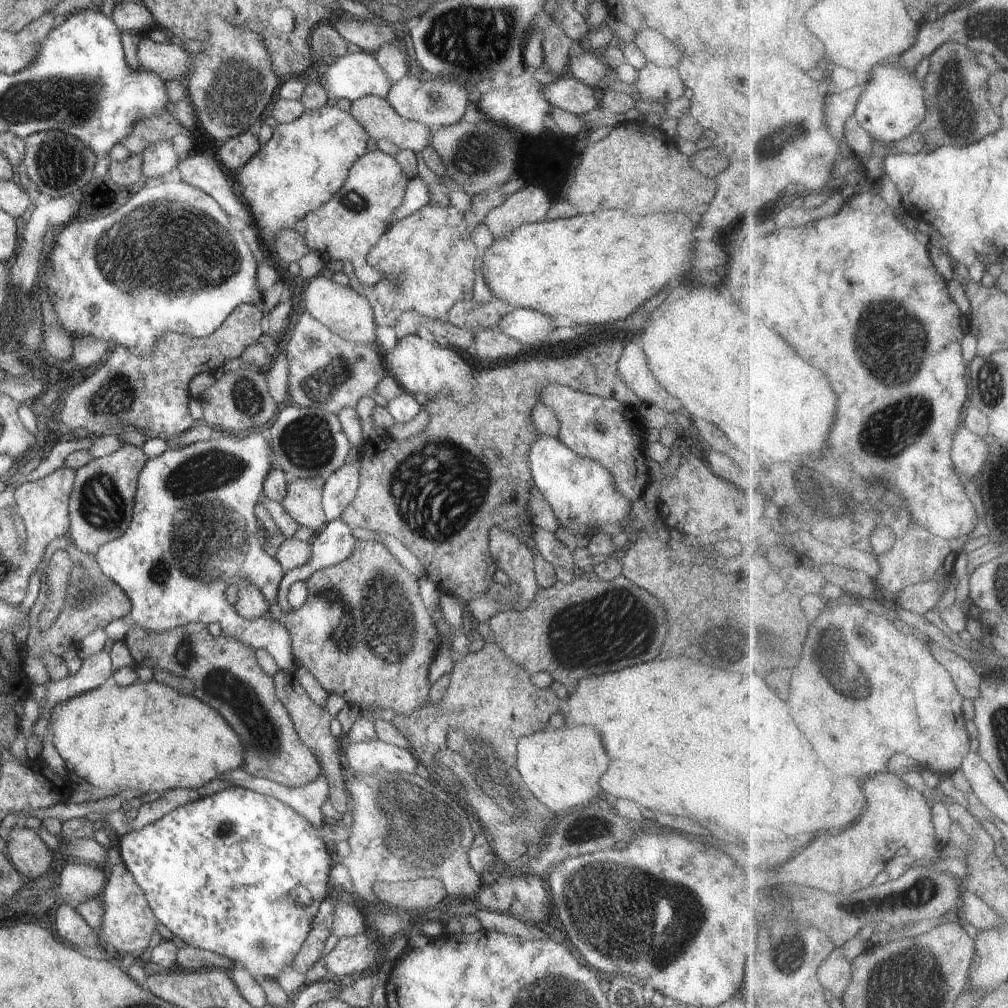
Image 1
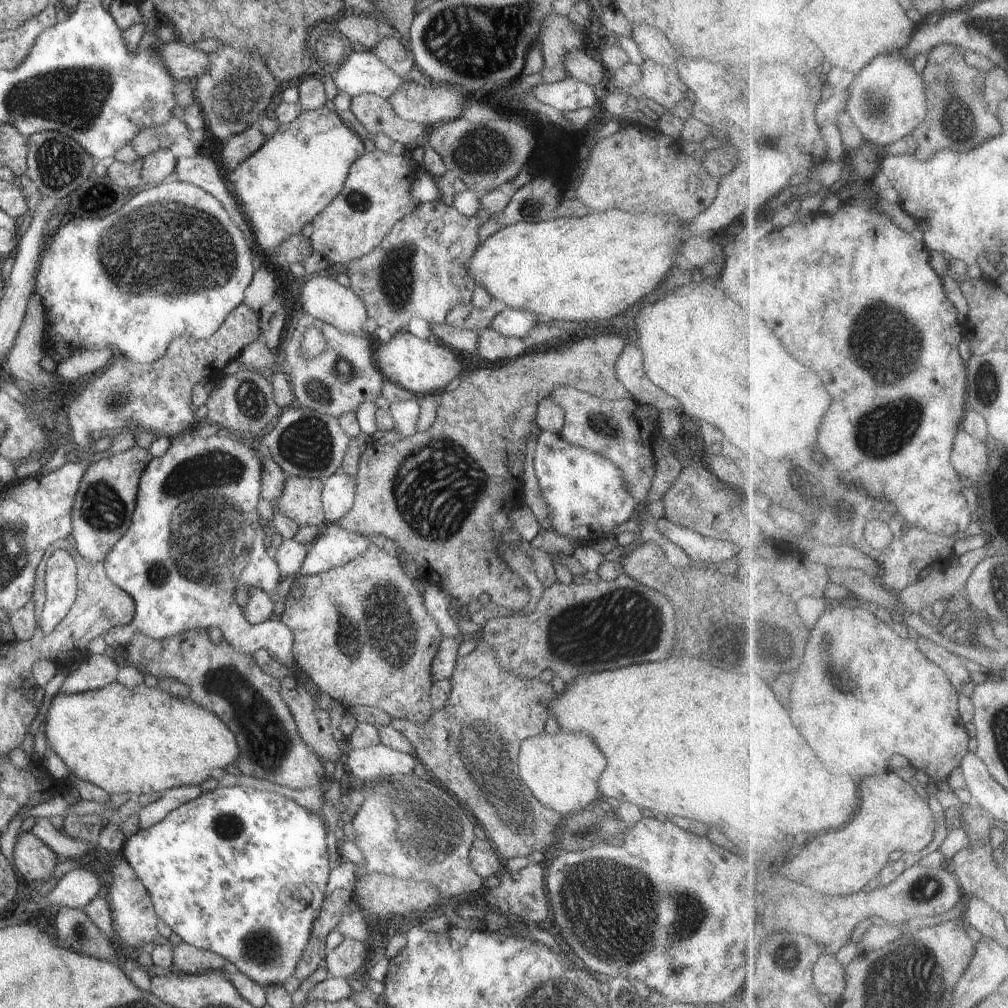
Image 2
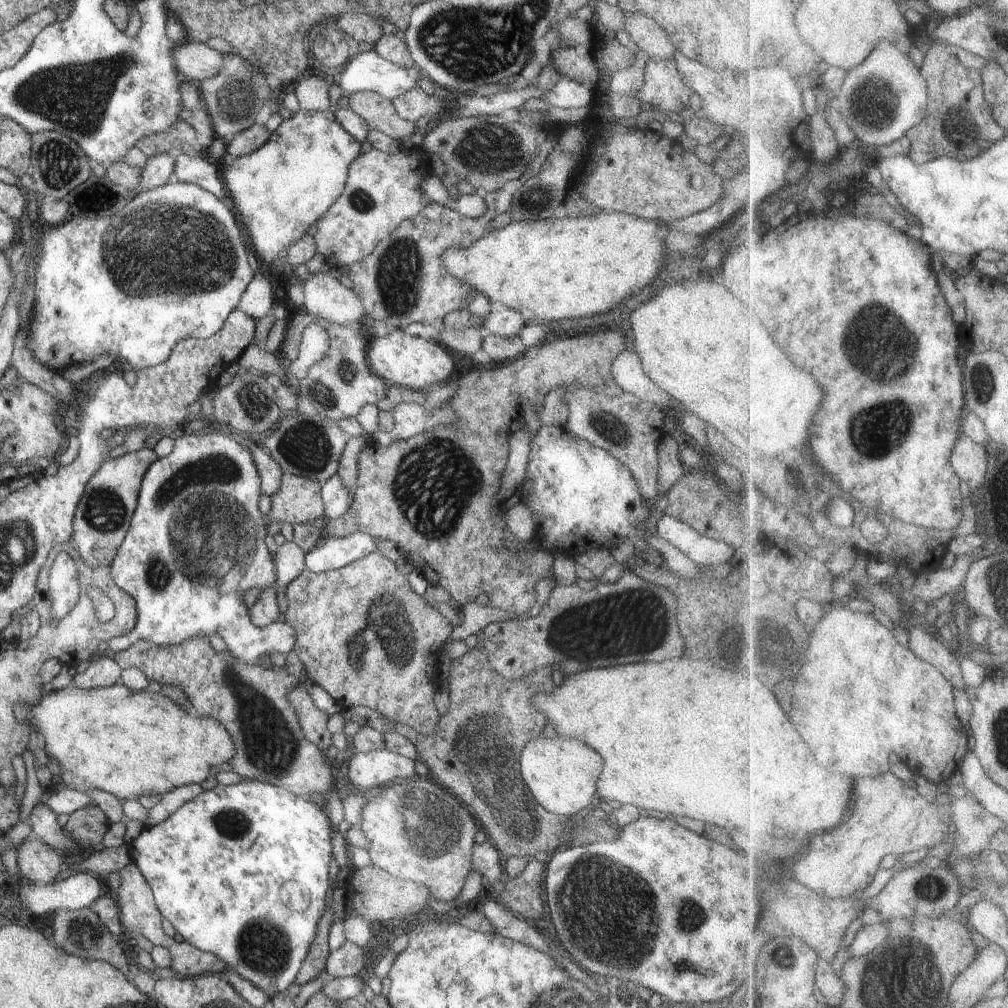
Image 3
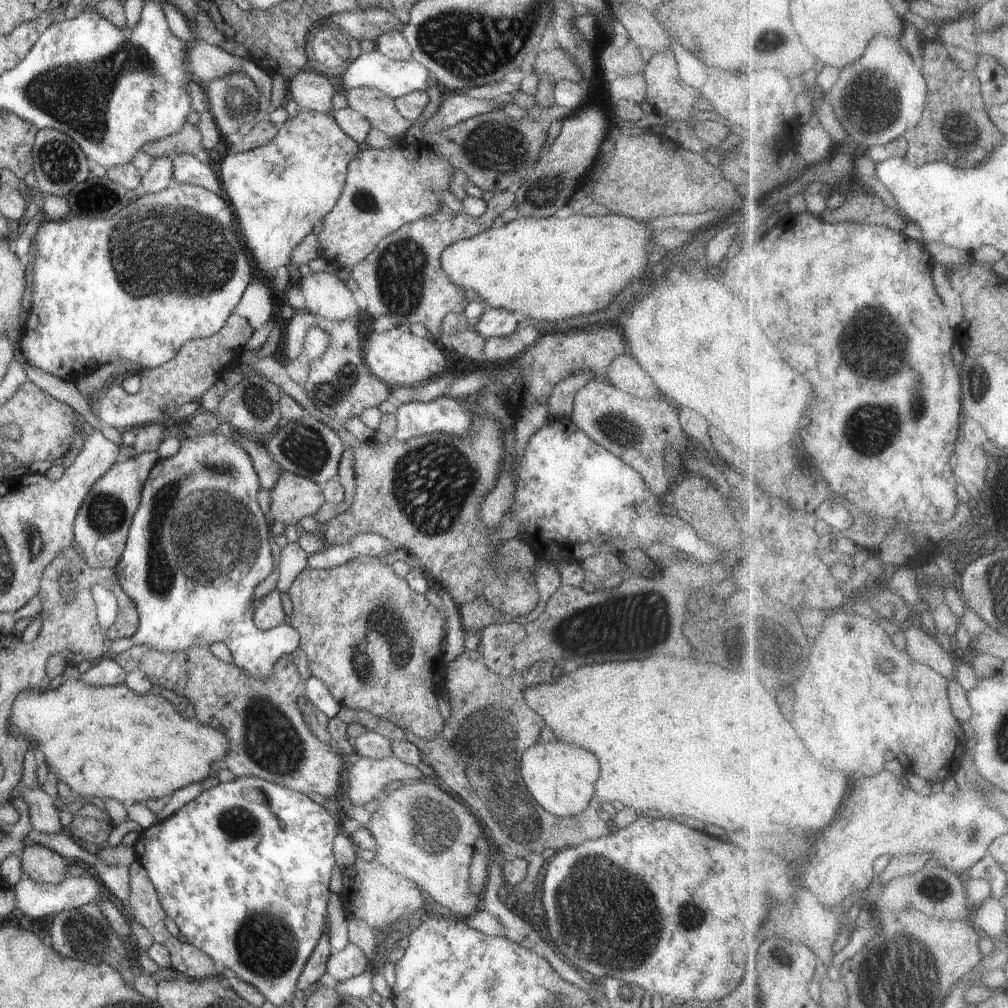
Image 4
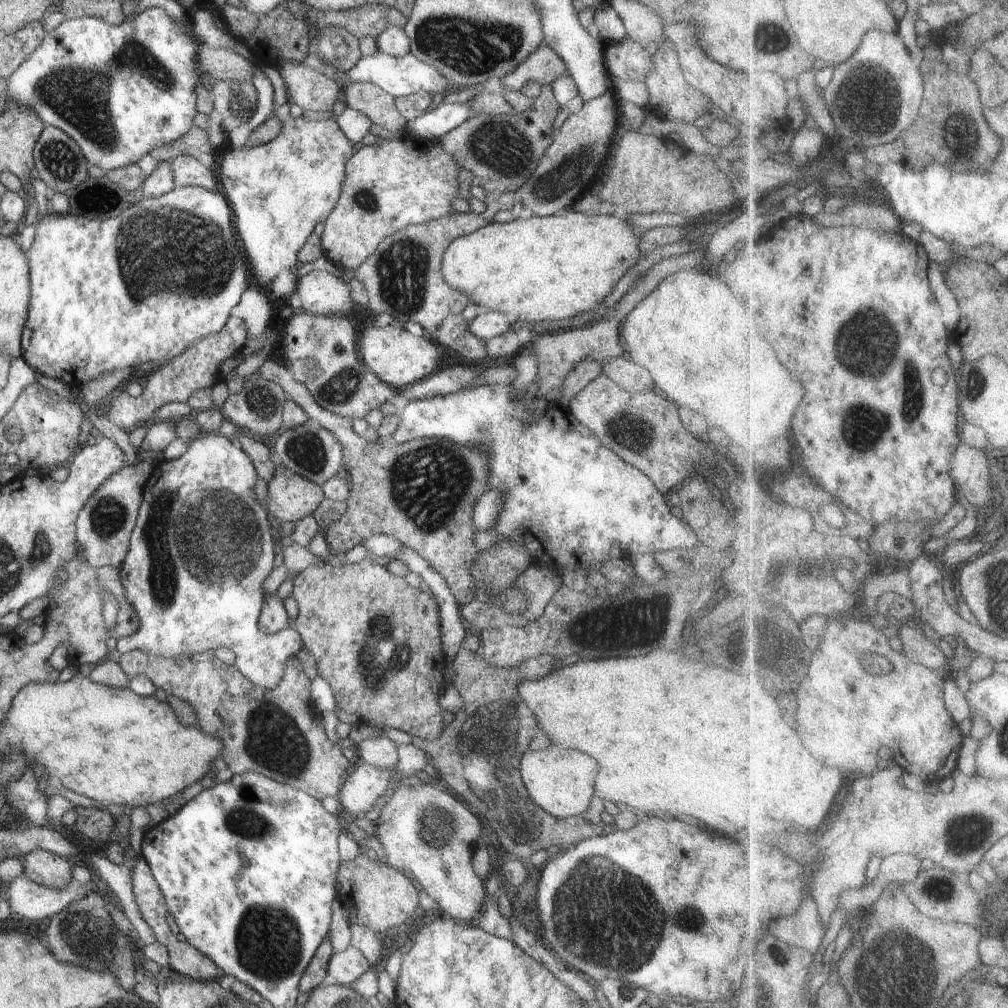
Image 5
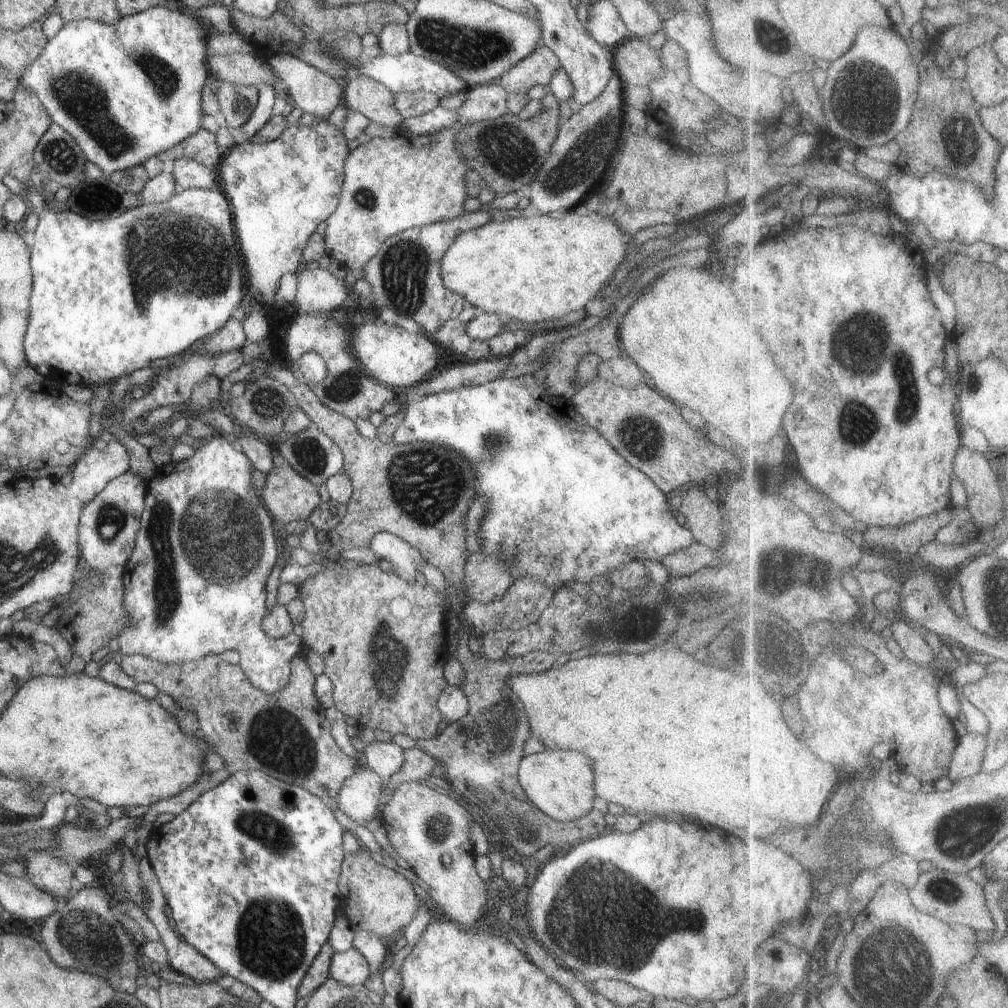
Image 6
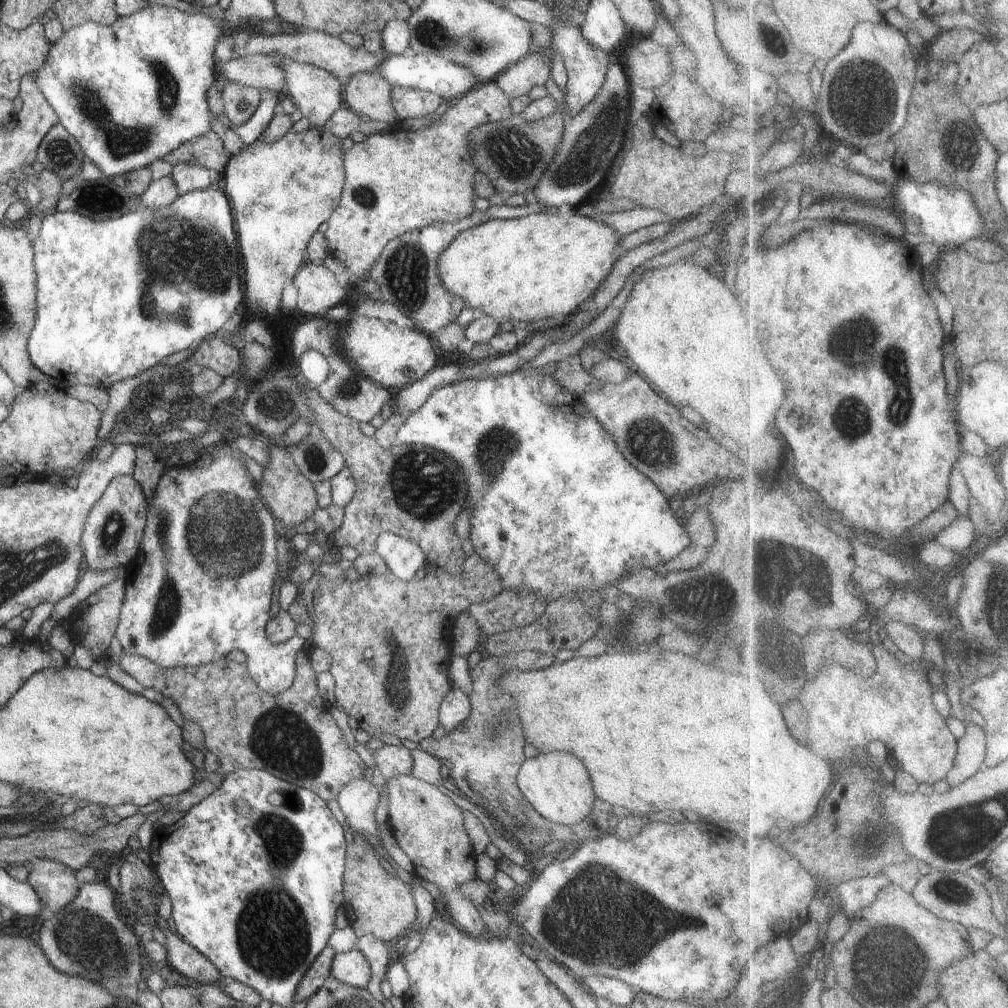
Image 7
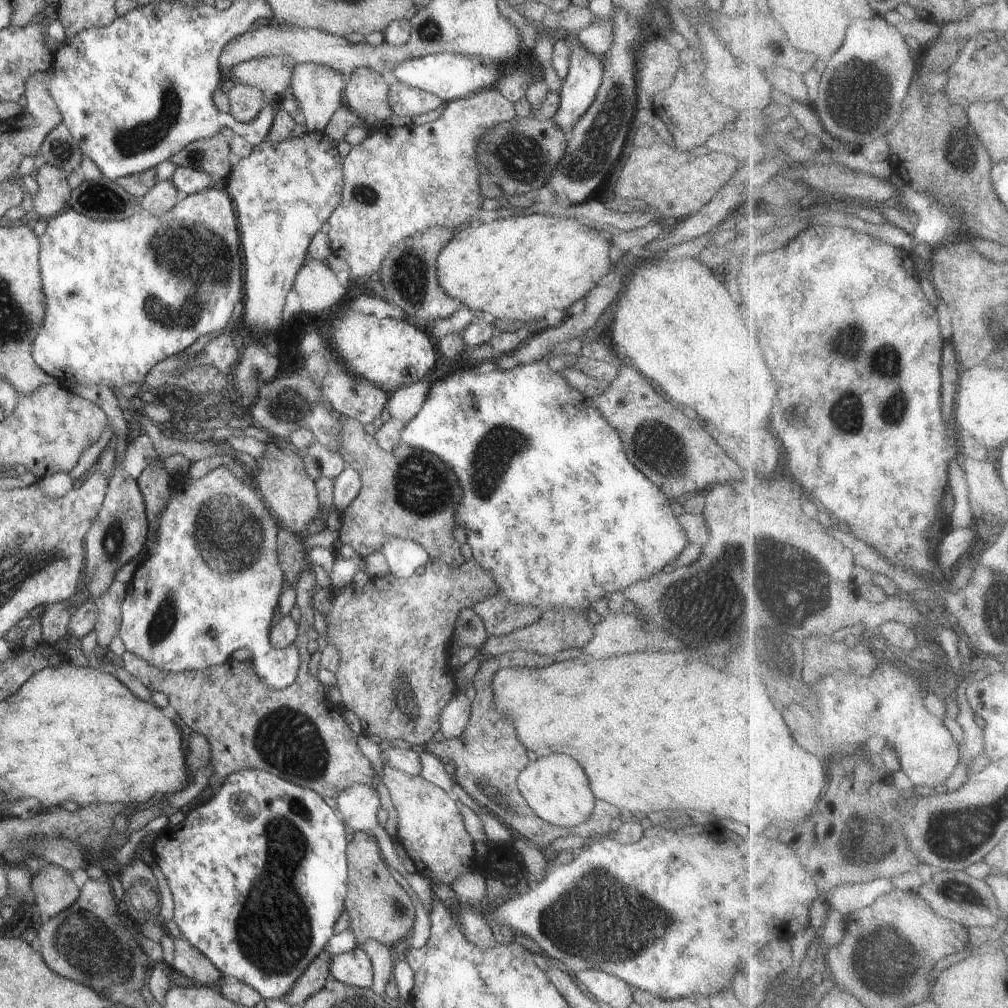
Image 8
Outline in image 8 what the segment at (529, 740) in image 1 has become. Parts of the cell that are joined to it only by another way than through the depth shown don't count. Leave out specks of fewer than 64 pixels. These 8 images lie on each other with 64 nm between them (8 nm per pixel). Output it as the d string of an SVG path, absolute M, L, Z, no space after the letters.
M568 756L538 757L532 761L517 778L517 787L533 810L533 813L544 822L559 827L575 827L586 822L595 809L593 795L584 769Z

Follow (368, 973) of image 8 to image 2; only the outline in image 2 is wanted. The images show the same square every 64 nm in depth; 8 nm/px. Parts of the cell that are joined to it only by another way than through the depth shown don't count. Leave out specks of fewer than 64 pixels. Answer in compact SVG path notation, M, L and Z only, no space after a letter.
M345 938L342 944L327 953L324 967L329 976L353 978L369 956L370 952L363 942Z

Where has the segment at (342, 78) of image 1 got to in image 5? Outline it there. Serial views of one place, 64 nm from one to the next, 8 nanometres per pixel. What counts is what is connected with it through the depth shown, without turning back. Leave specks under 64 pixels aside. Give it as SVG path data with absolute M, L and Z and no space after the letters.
M376 52L374 55L367 55L347 71L348 78L352 83L365 82L374 83L382 90L391 94L394 98L426 91L434 94L443 94L452 91L451 82L431 64L418 60L411 52L404 56L392 56L386 53Z

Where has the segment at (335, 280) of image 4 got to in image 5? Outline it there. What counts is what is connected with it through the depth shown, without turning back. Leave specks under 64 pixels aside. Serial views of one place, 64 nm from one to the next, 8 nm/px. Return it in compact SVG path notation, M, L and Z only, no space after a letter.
M326 271L299 275L295 304L298 311L317 315L347 316L352 308L351 288L341 277Z

